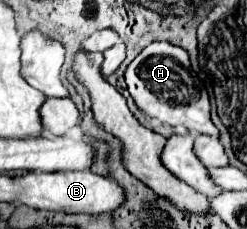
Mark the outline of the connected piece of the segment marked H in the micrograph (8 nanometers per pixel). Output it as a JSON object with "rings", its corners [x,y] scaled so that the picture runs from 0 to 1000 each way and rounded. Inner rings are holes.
{"rings":[[[636,179],[636,188],[611,188],[595,197],[530,275],[522,293],[506,301],[506,362],[514,362],[514,389],[547,441],[547,459],[595,493],[595,511],[619,511],[619,520],[644,520],[652,537],[676,537],[692,555],[717,555],[717,546],[741,546],[773,572],[798,572],[798,581],[822,581],[822,590],[862,590],[862,598],[887,598],[887,563],[862,546],[854,528],[854,441],[846,441],[846,406],[830,389],[806,380],[798,415],[773,406],[757,415],[765,397],[765,354],[773,354],[773,275],[765,275],[765,240],[749,214],[700,197],[700,188],[676,188],[676,179]]]}

